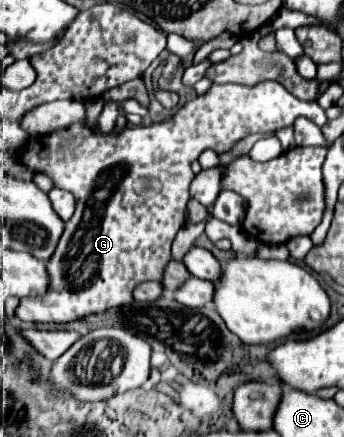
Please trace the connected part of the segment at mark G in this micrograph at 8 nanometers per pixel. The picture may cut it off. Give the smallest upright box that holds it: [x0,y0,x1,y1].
[17,81,327,323]

